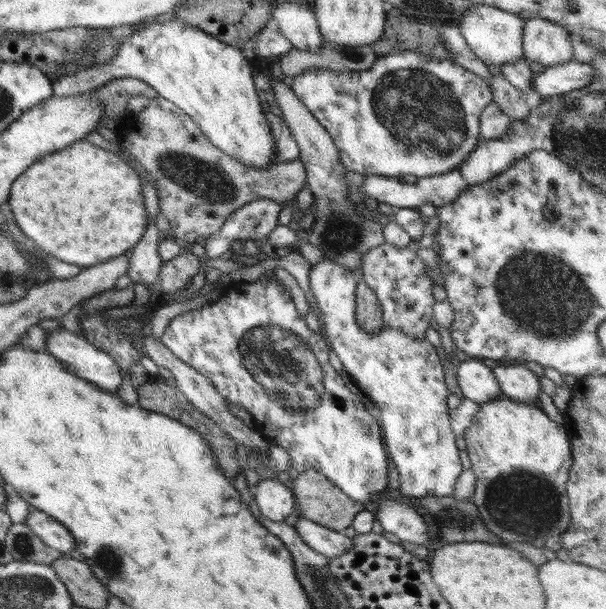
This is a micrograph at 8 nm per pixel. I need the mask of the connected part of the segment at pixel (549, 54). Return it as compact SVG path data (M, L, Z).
M536 17L525 20L522 48L525 59L541 65L561 65L574 59L571 32L552 21Z

